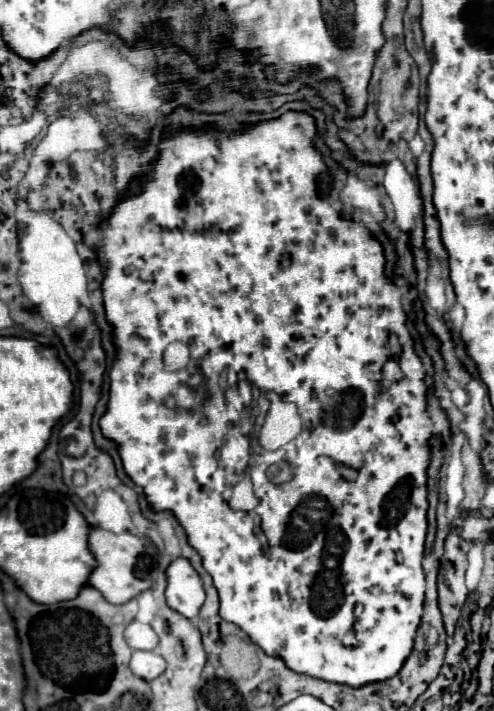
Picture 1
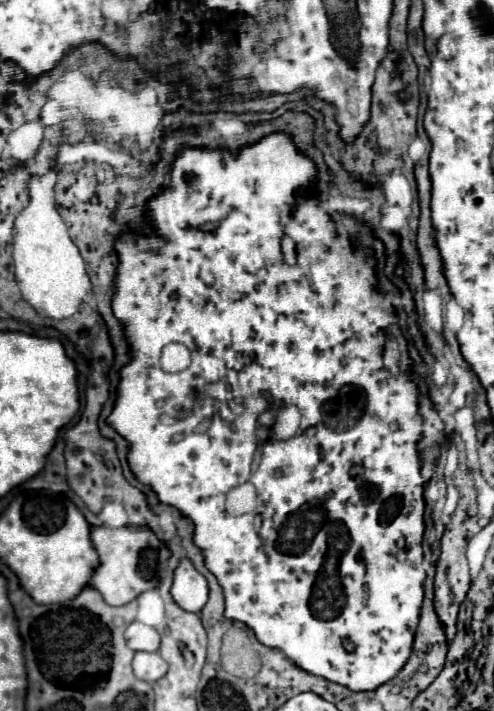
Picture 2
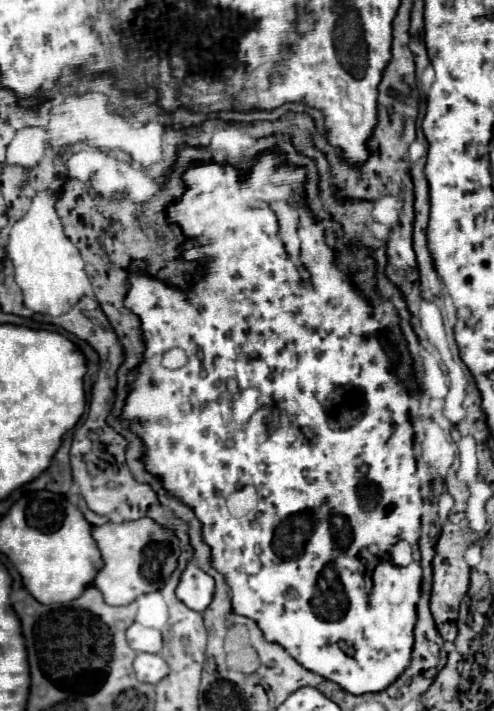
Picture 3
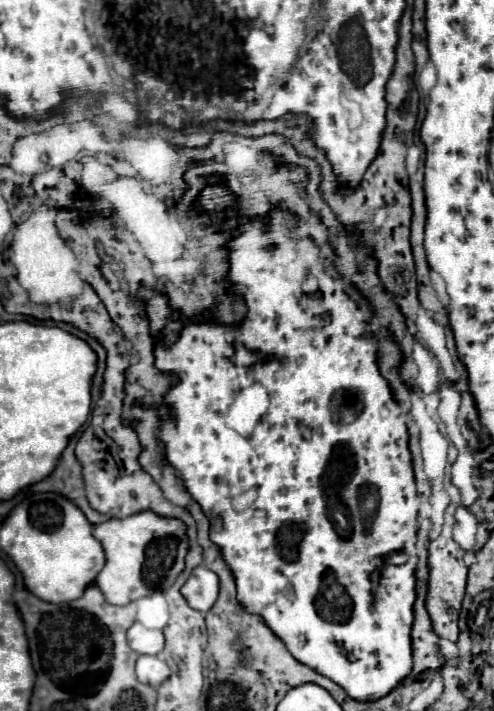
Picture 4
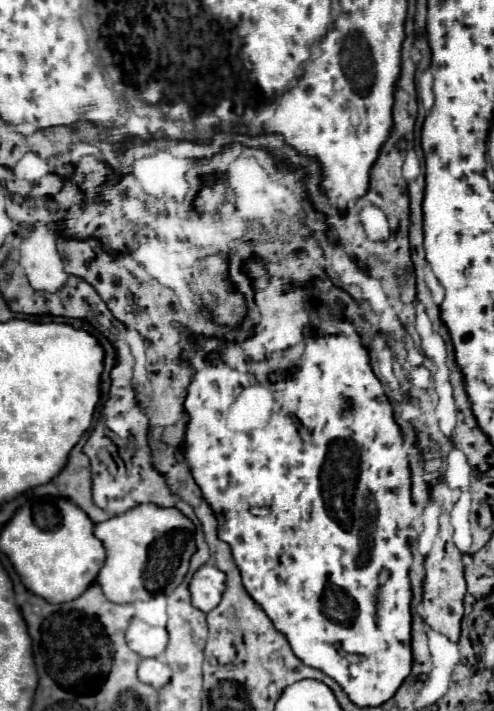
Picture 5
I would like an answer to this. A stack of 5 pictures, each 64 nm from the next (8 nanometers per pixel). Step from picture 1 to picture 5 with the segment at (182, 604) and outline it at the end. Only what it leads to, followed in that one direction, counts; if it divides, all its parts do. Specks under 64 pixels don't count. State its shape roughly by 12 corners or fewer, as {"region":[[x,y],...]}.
{"region":[[204,564],[190,582],[192,604],[210,612],[220,604],[226,576]]}

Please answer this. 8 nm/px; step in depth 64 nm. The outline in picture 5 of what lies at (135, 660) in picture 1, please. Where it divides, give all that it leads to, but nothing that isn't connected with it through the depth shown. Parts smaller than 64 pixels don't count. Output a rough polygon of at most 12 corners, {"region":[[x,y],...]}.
{"region":[[146,658],[138,678],[160,690],[170,680],[170,668],[158,658]]}

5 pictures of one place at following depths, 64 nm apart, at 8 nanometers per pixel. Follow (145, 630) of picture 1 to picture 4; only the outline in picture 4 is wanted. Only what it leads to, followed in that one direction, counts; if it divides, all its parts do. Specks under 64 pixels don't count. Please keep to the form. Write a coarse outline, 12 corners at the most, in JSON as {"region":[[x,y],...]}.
{"region":[[140,622],[128,630],[128,646],[138,654],[156,656],[164,650],[162,630]]}

